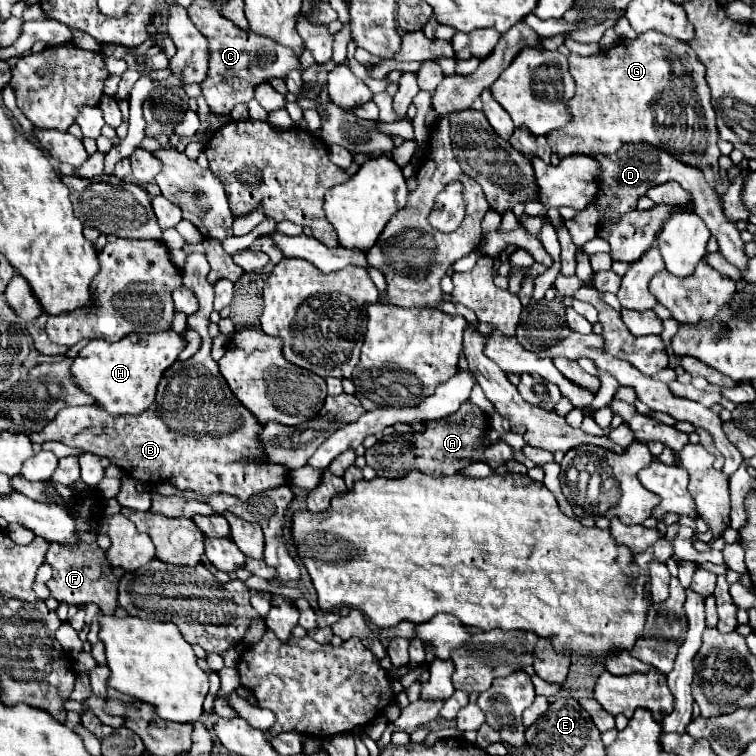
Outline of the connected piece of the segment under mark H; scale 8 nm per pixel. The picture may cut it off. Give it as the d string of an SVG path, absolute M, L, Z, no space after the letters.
M172 329L154 335L128 335L116 343L102 339L90 341L72 363L72 381L78 389L92 395L96 405L112 415L138 415L154 403L156 387L162 373L176 361L184 349L184 341Z

